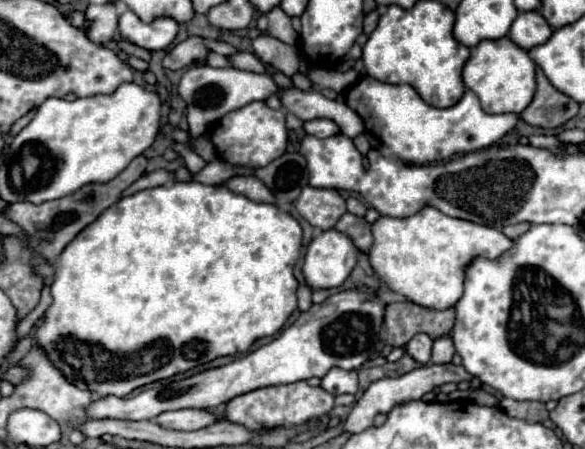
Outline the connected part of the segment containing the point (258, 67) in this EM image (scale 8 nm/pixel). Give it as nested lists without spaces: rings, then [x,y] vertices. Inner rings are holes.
[[[239,51],[231,57],[227,57],[231,67],[235,69],[243,69],[243,71],[253,71],[253,73],[265,73],[265,67],[263,63],[253,55],[253,53],[247,53],[247,51]]]

